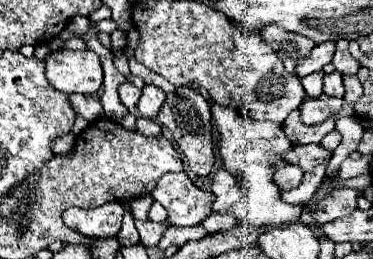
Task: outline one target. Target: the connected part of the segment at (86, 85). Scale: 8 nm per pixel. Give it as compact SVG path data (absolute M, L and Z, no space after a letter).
M55 51L47 55L47 79L63 93L91 95L103 85L99 55L93 51Z

